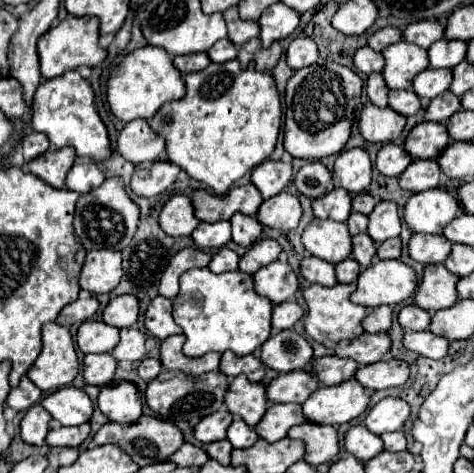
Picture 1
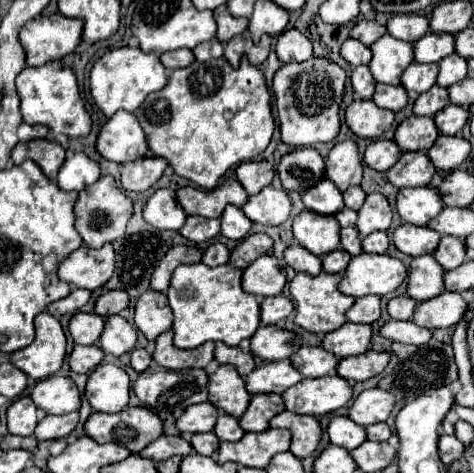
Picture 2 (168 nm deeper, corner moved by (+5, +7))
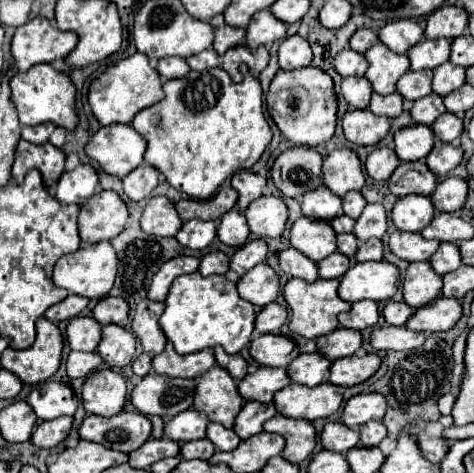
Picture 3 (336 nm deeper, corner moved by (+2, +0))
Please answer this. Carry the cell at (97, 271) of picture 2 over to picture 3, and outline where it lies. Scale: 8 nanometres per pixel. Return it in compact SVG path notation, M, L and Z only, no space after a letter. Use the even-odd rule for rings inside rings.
M105 241L105 243L95 243L95 247L83 245L75 253L63 255L53 269L53 283L57 287L67 289L69 293L83 295L89 299L101 299L111 291L115 283L115 275L117 275L117 257L115 257L113 245Z

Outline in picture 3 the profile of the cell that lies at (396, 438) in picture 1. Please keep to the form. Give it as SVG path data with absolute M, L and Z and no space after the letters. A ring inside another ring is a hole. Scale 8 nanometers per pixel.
M369 421L359 427L359 443L363 447L375 447L381 443L381 439L387 435L387 429L381 421Z

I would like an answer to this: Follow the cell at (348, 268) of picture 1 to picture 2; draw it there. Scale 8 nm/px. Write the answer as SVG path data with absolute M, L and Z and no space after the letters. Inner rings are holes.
M336 248L334 252L326 254L324 260L322 260L322 266L324 266L324 272L344 272L348 262L350 262L350 254L344 250L344 248Z

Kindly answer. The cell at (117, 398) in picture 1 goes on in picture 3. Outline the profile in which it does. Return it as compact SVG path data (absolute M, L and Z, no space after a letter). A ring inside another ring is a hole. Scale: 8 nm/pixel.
M97 369L93 371L85 383L83 383L83 407L91 415L101 417L113 417L117 415L127 397L127 383L121 375L109 371L109 369Z

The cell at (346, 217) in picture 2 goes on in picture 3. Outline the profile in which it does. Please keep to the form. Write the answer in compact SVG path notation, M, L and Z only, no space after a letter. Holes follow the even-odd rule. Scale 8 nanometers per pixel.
M341 215L337 219L331 219L331 227L335 229L335 233L351 233L353 227L355 227L355 219Z

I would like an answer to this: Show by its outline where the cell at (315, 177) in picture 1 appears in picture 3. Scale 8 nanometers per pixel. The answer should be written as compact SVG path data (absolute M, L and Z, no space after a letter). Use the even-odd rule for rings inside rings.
M291 147L283 151L271 167L273 185L283 193L283 197L299 199L307 191L323 185L321 165L323 157L315 149Z

